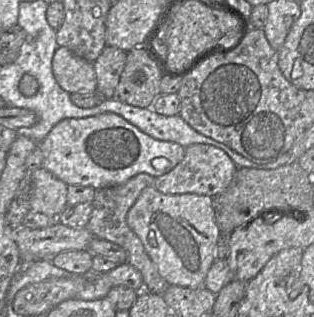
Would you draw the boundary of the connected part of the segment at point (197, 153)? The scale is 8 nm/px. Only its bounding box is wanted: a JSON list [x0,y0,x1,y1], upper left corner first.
[154,144,238,197]

